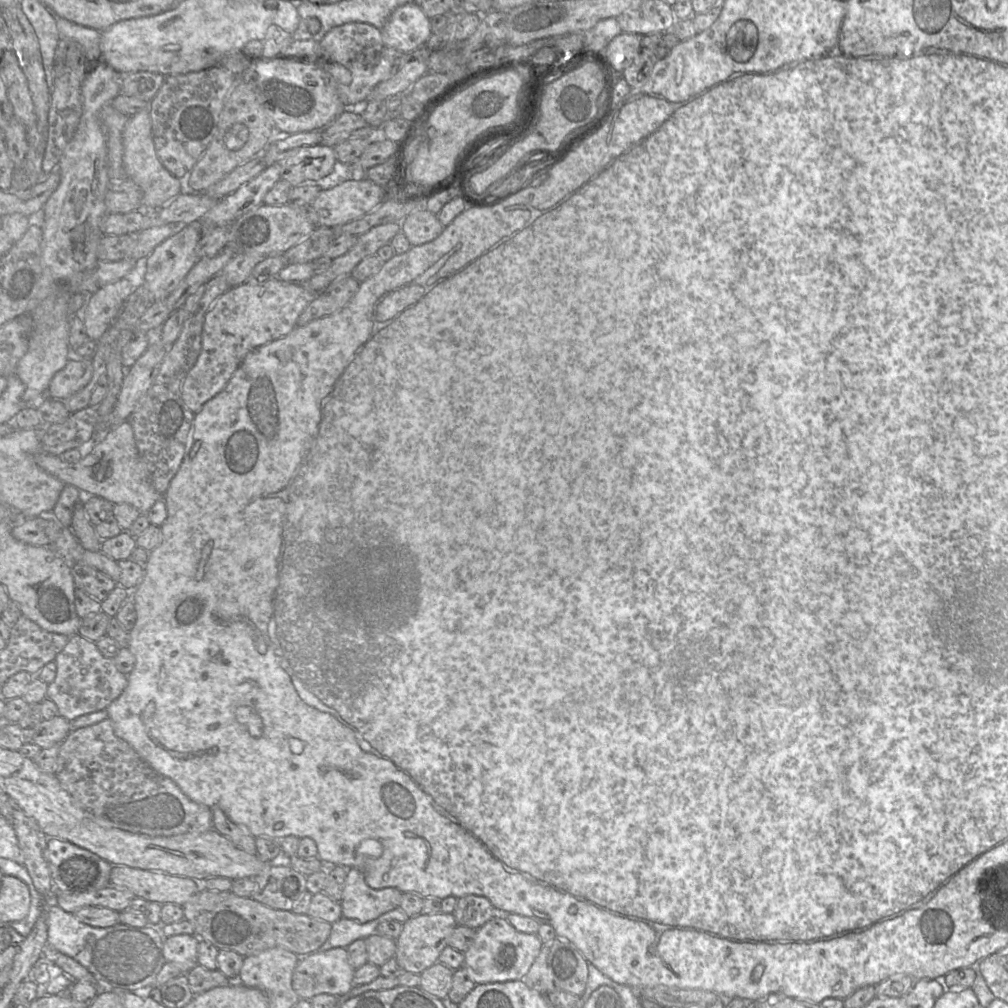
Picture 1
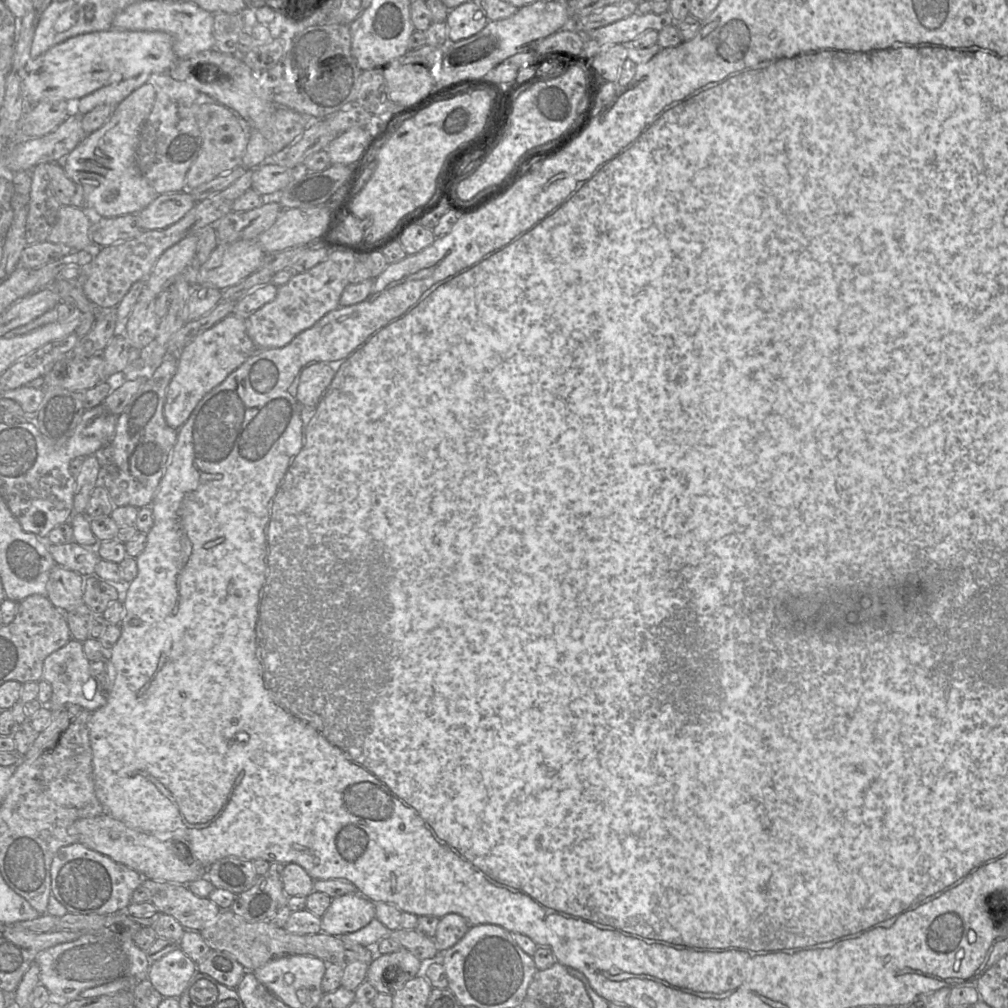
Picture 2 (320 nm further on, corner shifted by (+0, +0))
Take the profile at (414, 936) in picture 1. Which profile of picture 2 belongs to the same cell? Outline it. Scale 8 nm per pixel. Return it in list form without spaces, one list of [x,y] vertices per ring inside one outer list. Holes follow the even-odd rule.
[[[402,948],[399,951],[378,955],[368,966],[366,981],[378,993],[393,995],[417,975],[422,975],[425,966],[410,951]]]

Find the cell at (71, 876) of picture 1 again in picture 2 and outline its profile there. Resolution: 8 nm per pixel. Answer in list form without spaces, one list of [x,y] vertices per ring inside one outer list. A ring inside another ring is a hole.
[[[77,842],[57,851],[52,860],[50,877],[52,895],[69,913],[81,915],[124,912],[131,904],[133,892],[144,880],[139,872]]]

